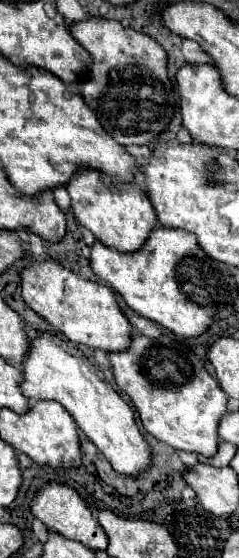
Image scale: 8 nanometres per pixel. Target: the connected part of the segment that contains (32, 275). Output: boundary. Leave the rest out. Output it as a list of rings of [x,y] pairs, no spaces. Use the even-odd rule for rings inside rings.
[[[46,260],[42,264],[34,262],[22,268],[20,286],[24,302],[44,320],[48,320],[56,332],[62,332],[70,342],[100,350],[124,350],[124,346],[128,346],[132,330],[116,302],[114,292],[108,286],[84,280],[54,260]]]

